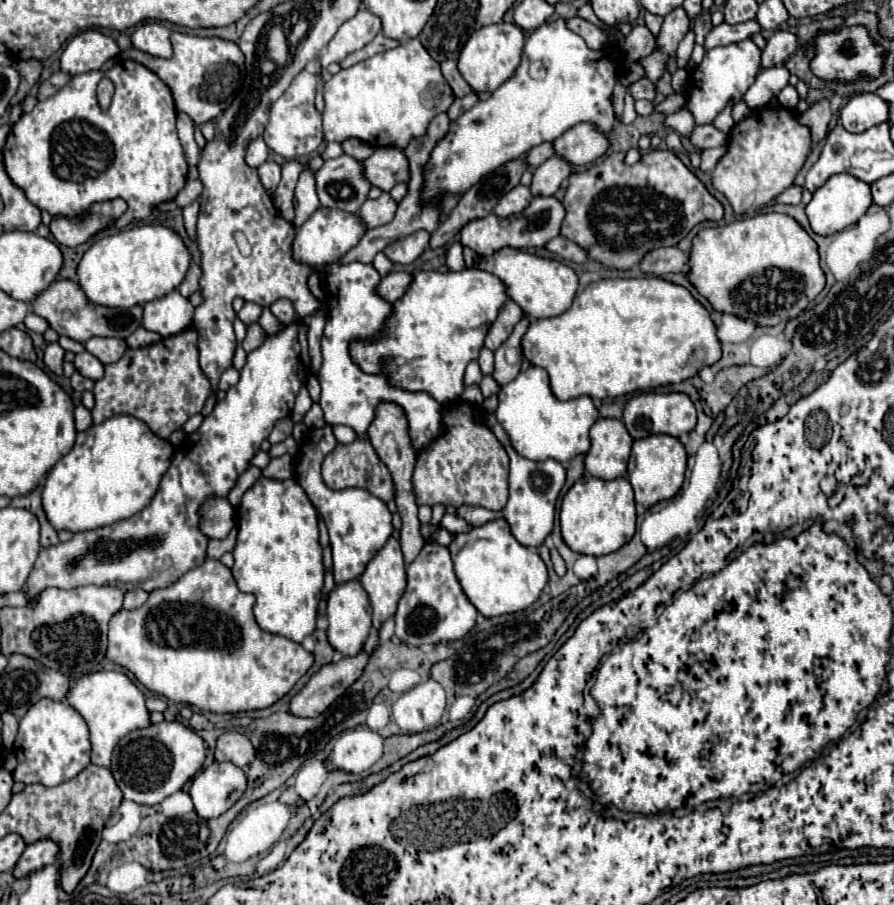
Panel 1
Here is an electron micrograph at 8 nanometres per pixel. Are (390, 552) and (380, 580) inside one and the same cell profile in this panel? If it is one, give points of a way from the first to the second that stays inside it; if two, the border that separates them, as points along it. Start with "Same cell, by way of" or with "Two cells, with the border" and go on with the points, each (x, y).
Same cell, by way of (383, 575)

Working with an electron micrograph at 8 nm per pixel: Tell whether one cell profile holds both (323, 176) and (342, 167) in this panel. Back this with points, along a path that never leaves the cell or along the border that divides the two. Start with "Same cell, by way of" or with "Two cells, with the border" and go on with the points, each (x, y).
Same cell, by way of (339, 171)

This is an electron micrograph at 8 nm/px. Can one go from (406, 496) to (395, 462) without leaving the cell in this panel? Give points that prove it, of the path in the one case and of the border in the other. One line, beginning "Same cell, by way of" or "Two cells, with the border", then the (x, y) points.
Same cell, by way of (400, 479)

